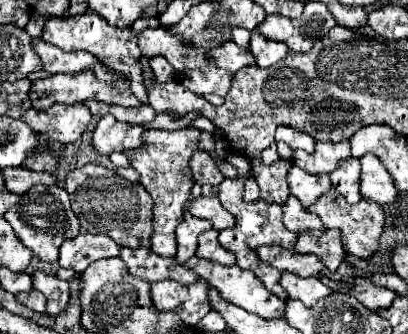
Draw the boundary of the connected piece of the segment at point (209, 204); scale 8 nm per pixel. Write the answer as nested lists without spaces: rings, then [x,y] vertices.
[[[199,196],[195,200],[189,202],[187,210],[197,216],[197,218],[205,218],[213,224],[215,230],[225,230],[225,228],[233,228],[233,216],[221,206],[221,202],[217,200],[217,196]]]

